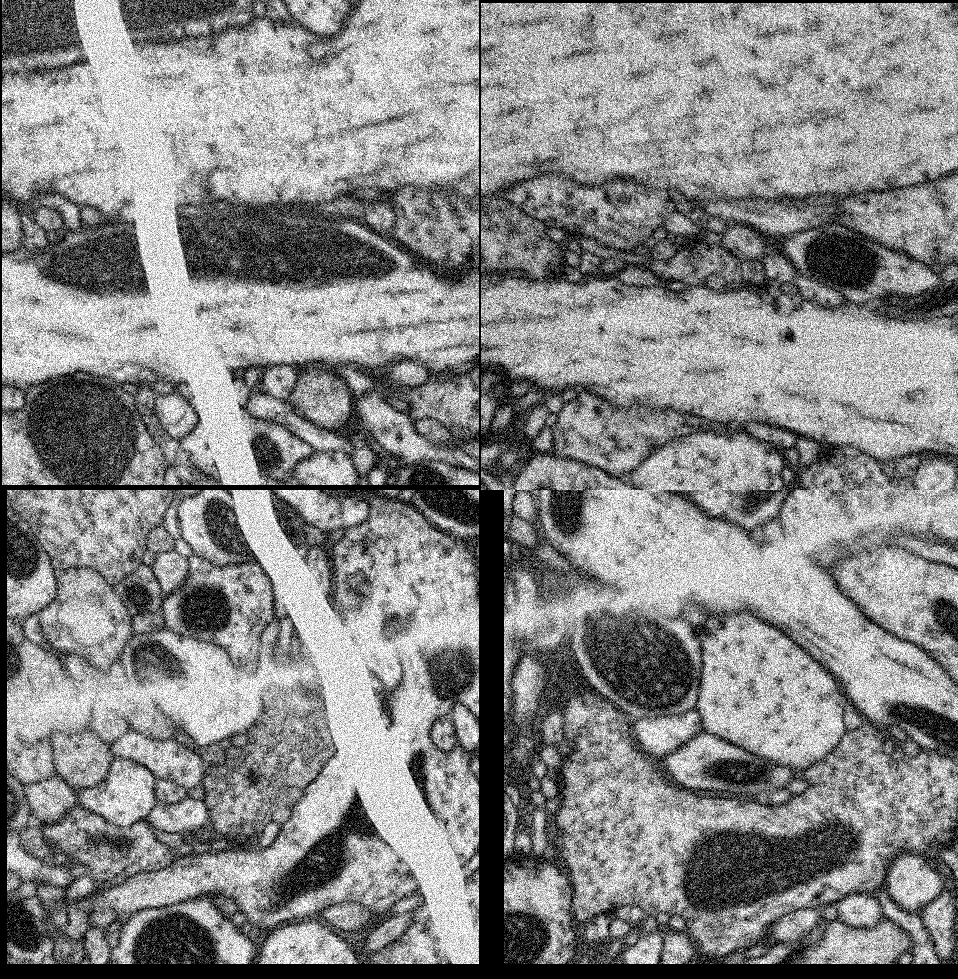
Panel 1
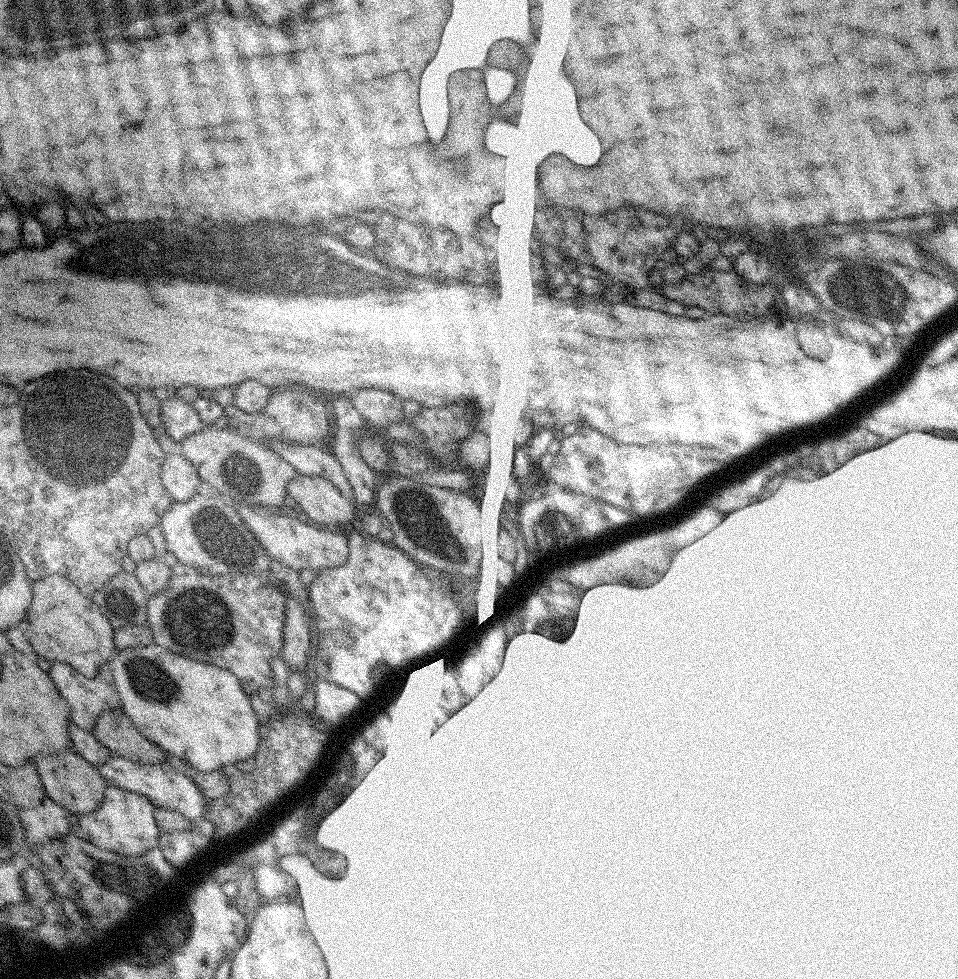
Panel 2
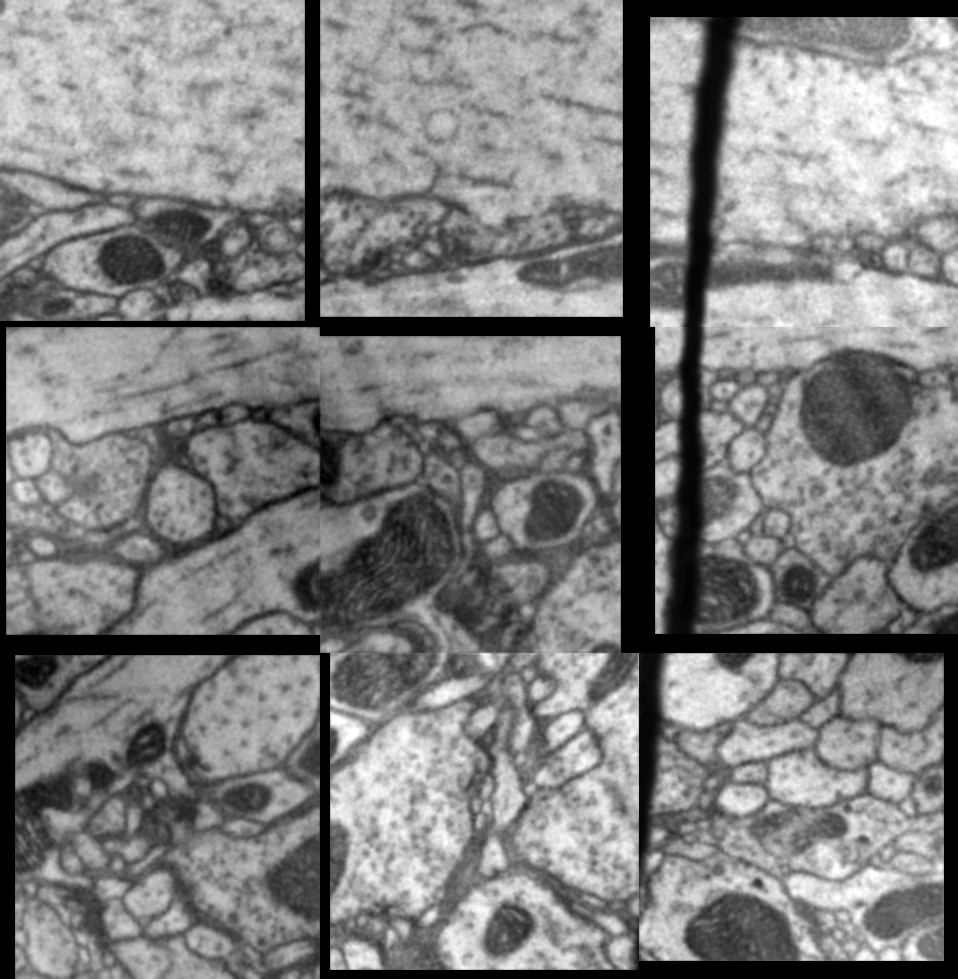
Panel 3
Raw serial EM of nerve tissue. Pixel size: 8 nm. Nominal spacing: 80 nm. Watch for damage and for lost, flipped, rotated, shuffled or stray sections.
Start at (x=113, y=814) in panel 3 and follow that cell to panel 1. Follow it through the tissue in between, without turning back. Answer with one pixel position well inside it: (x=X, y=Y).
(x=628, y=837)

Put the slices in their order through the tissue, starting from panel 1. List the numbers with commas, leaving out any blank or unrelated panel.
1, 2, 3

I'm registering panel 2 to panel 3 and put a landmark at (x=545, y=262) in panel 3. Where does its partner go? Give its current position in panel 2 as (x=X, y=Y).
(x=407, y=278)

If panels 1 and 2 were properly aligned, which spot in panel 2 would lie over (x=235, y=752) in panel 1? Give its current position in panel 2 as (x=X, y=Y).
(x=240, y=782)

